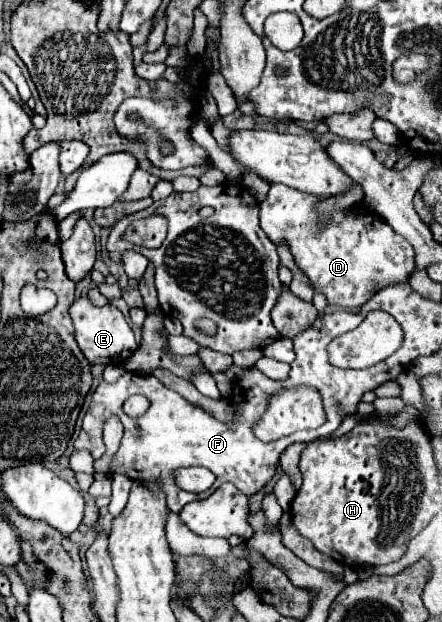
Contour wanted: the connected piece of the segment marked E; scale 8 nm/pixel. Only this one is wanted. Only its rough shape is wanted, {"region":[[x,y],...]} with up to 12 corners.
{"region":[[72,303],[78,347],[90,365],[118,365],[138,341],[122,311]]}

